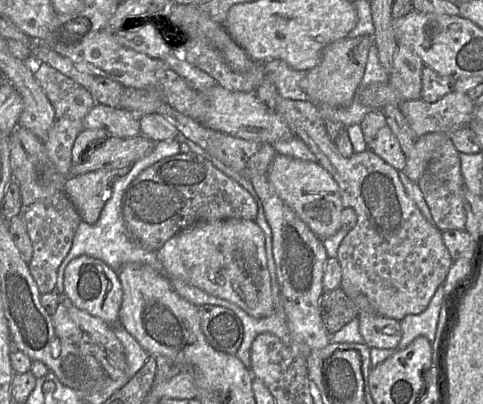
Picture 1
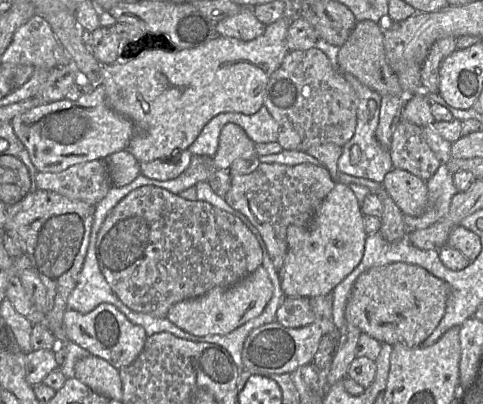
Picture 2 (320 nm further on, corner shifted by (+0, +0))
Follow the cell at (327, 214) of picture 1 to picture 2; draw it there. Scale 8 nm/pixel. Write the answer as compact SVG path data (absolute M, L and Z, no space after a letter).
M337 183L317 209L306 227L289 226L287 253L279 269L281 288L288 297L327 295L360 263L367 233L363 213L354 191Z

